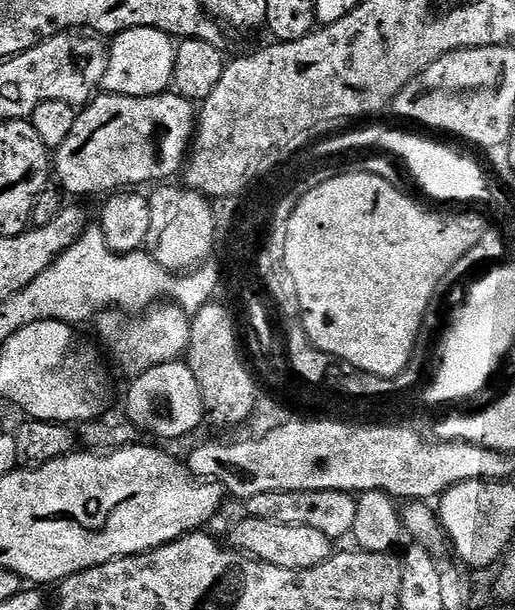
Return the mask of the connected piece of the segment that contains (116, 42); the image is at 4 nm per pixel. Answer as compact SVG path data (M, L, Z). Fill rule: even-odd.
M151 27L128 29L113 36L108 50L110 60L101 85L103 92L128 97L148 97L163 94L173 84L176 43L164 32Z

